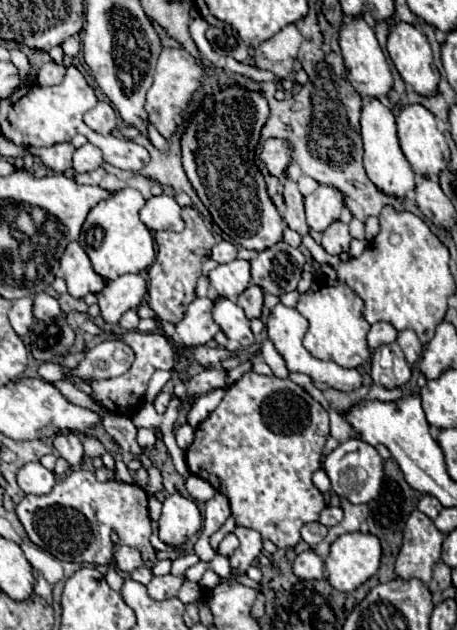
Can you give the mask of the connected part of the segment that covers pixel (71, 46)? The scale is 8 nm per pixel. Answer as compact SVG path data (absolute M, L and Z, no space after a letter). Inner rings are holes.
M75 34L75 36L71 36L71 38L67 38L63 44L61 44L61 48L63 48L63 52L65 52L65 56L77 56L79 54L79 48L81 48L81 40L79 40L79 36Z

